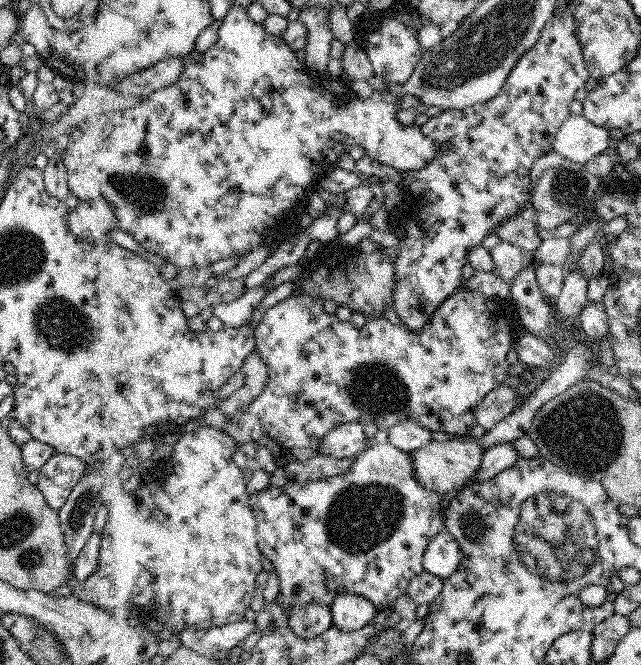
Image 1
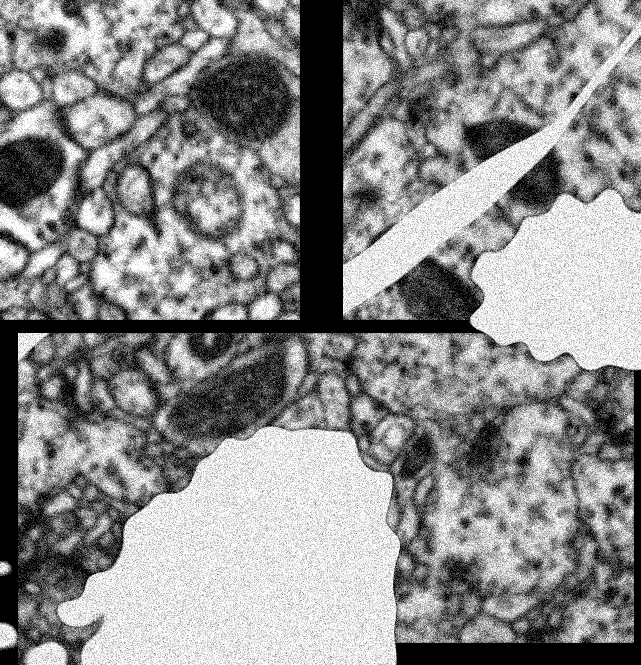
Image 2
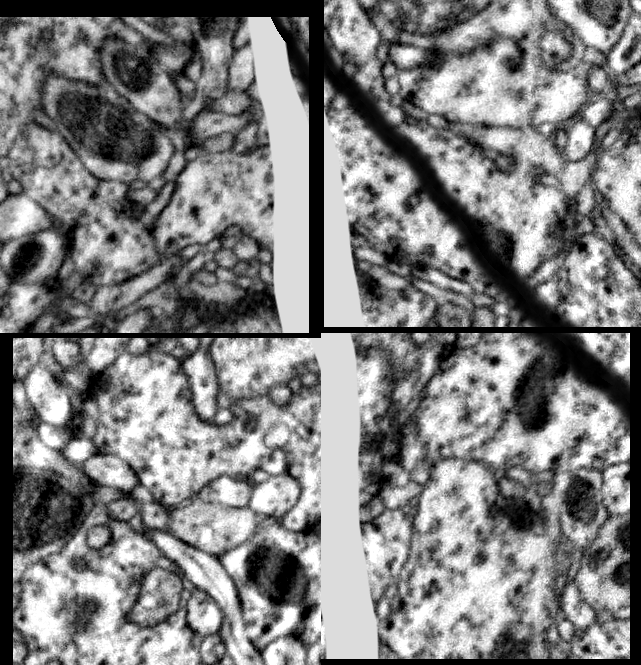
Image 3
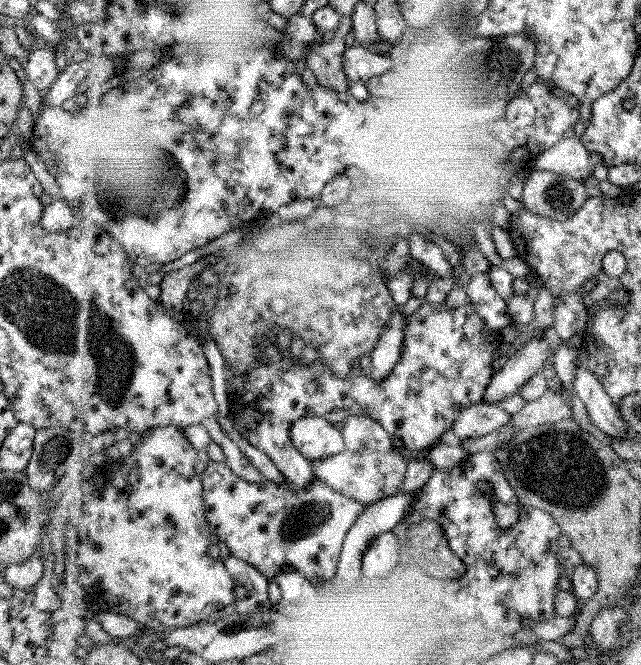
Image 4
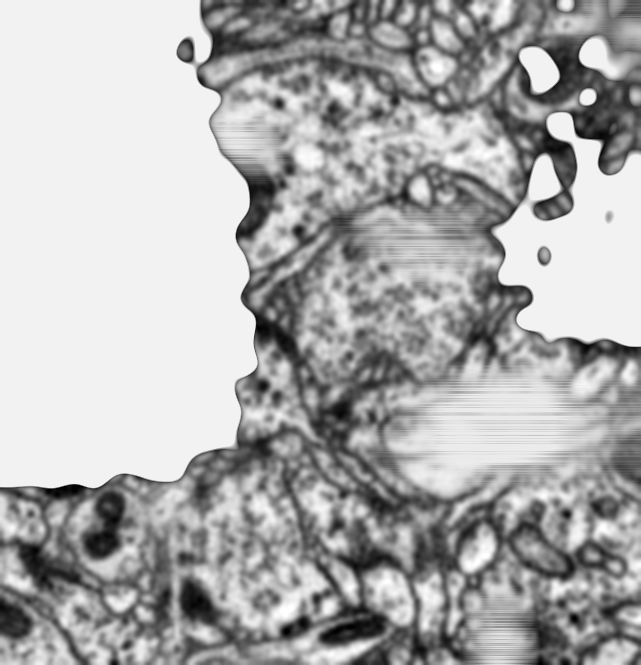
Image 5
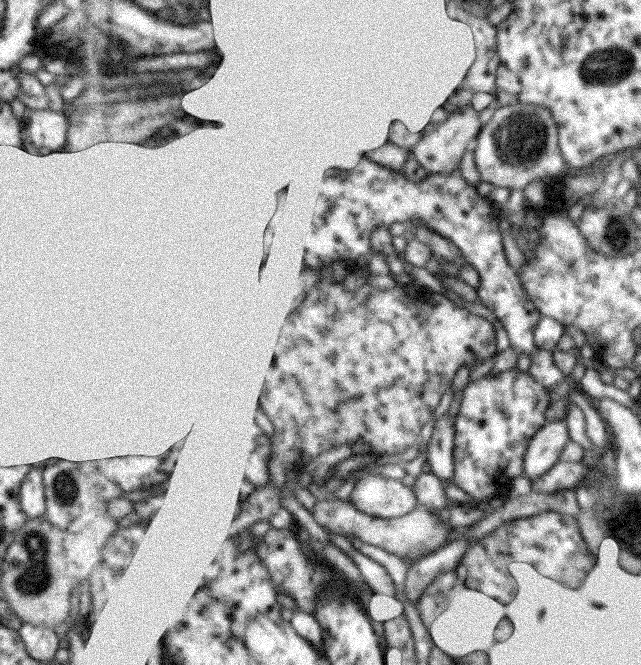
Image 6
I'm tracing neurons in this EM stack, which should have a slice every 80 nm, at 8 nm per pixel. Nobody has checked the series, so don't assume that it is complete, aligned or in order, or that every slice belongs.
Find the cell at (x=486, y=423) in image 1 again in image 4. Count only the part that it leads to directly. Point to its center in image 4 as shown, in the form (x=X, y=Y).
(x=482, y=420)

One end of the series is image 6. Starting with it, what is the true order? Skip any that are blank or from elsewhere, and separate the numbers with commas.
6, 5, 4, 3, 2, 1

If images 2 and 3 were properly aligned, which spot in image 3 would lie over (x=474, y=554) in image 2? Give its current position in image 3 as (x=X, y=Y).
(x=498, y=623)

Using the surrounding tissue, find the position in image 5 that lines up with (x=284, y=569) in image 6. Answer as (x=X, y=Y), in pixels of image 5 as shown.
(x=306, y=503)

